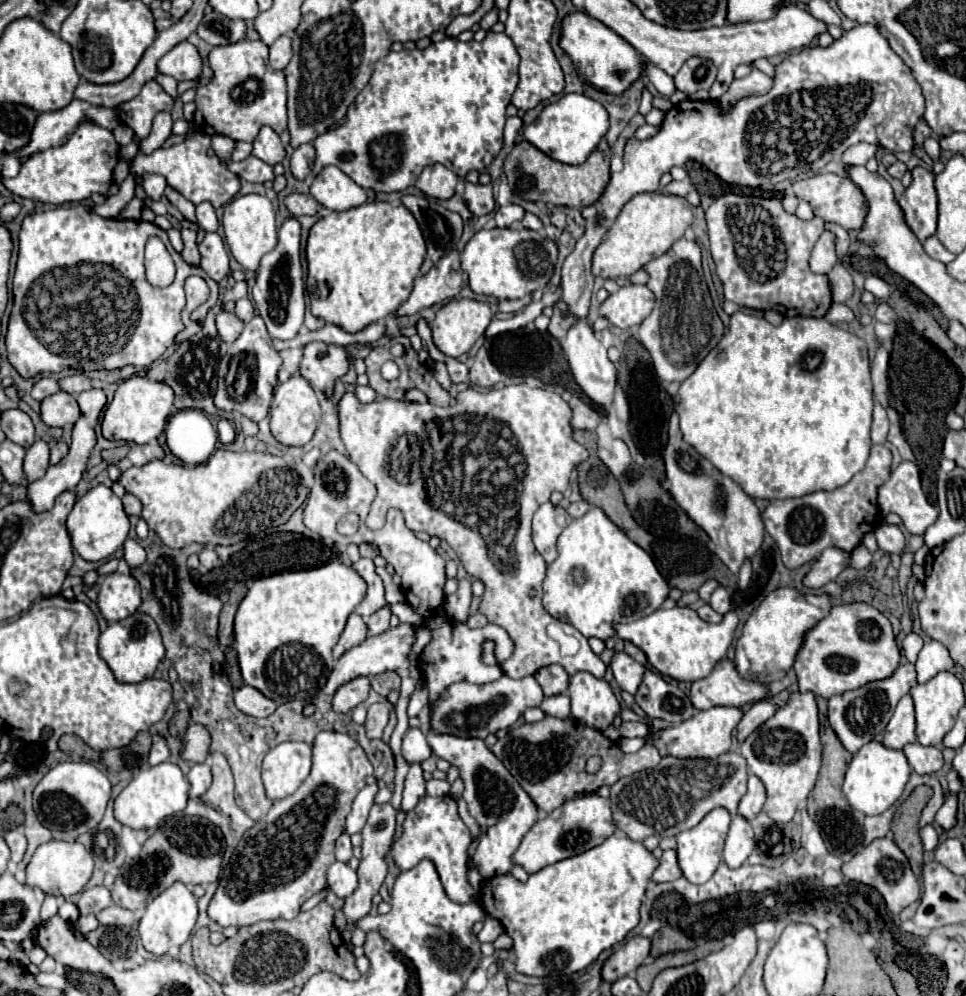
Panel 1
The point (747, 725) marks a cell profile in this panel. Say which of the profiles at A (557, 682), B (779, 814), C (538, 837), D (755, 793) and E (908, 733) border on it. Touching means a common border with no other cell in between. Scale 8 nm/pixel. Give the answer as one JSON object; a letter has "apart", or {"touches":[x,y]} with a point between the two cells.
{"A":"apart","B":{"touches":[760,725]},"C":"apart","D":"apart","E":"apart"}

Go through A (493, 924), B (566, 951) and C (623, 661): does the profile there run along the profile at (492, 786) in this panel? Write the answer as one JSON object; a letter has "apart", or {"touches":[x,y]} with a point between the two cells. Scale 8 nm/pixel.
{"A":"apart","B":{"touches":[496,875]},"C":"apart"}

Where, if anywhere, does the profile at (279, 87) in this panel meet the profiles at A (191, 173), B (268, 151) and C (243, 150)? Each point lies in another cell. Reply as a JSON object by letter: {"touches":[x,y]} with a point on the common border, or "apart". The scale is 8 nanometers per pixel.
{"A":{"touches":[204,133]},"B":{"touches":[266,125]},"C":{"touches":[244,141]}}

